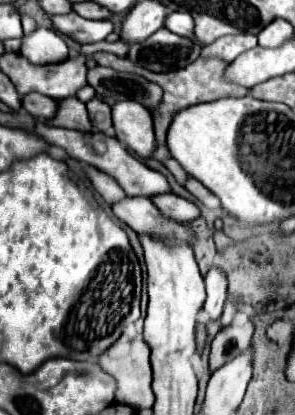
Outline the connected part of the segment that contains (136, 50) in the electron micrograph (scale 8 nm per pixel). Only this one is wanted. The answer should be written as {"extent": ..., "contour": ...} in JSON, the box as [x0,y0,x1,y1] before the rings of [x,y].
{"extent":[81,28,200,72],"contour":[[[162,28],[158,32],[154,32],[152,36],[148,36],[146,40],[142,42],[126,42],[126,40],[118,40],[114,44],[110,42],[96,42],[96,44],[84,44],[81,46],[81,53],[90,56],[98,50],[108,50],[116,56],[124,56],[124,58],[130,58],[134,64],[150,70],[150,72],[172,72],[172,70],[180,70],[188,64],[192,64],[198,56],[200,56],[200,44],[194,42],[194,40],[188,40],[188,38],[182,38],[174,32],[170,32],[168,28]]]}

